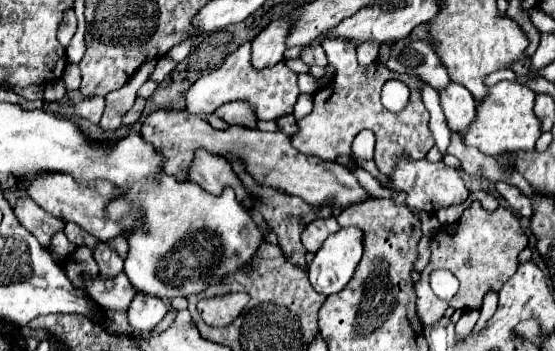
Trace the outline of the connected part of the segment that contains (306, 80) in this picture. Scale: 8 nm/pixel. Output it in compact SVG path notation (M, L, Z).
M310 72L298 74L298 86L300 86L300 92L310 92L310 94L314 94L316 88L318 88L318 80L316 80Z

